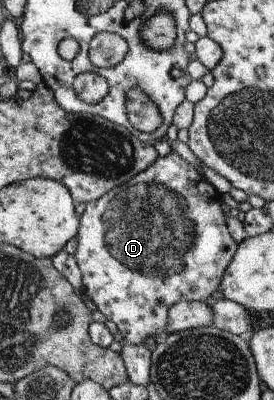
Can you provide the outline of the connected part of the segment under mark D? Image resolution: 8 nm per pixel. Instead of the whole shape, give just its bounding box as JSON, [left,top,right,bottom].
[73,151,237,346]

